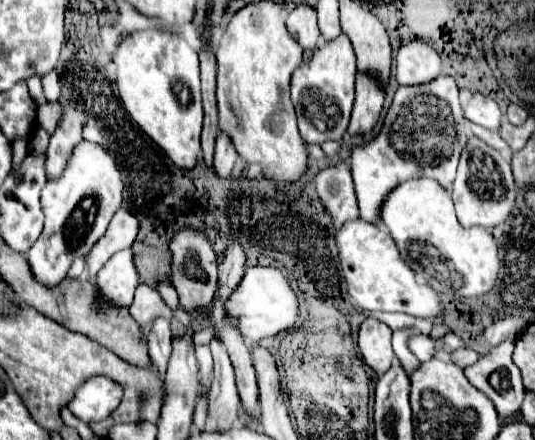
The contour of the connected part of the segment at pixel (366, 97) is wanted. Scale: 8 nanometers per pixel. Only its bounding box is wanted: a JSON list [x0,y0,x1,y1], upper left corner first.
[348,74,384,136]

